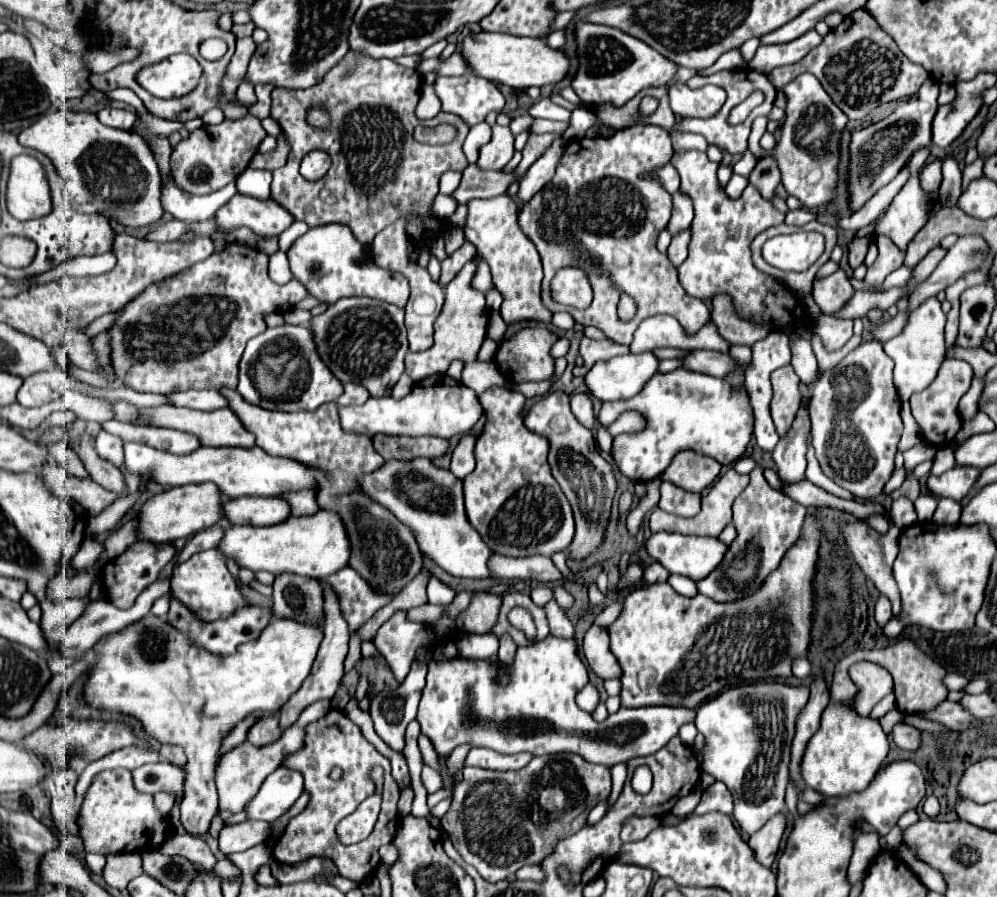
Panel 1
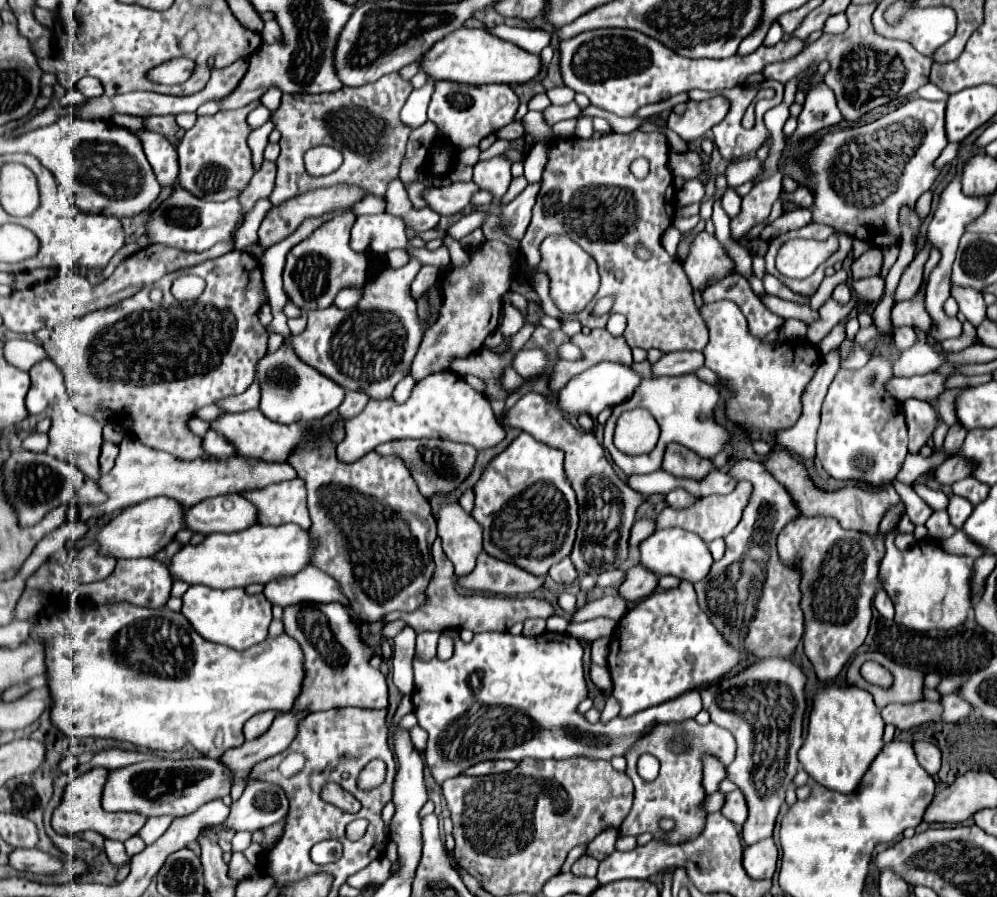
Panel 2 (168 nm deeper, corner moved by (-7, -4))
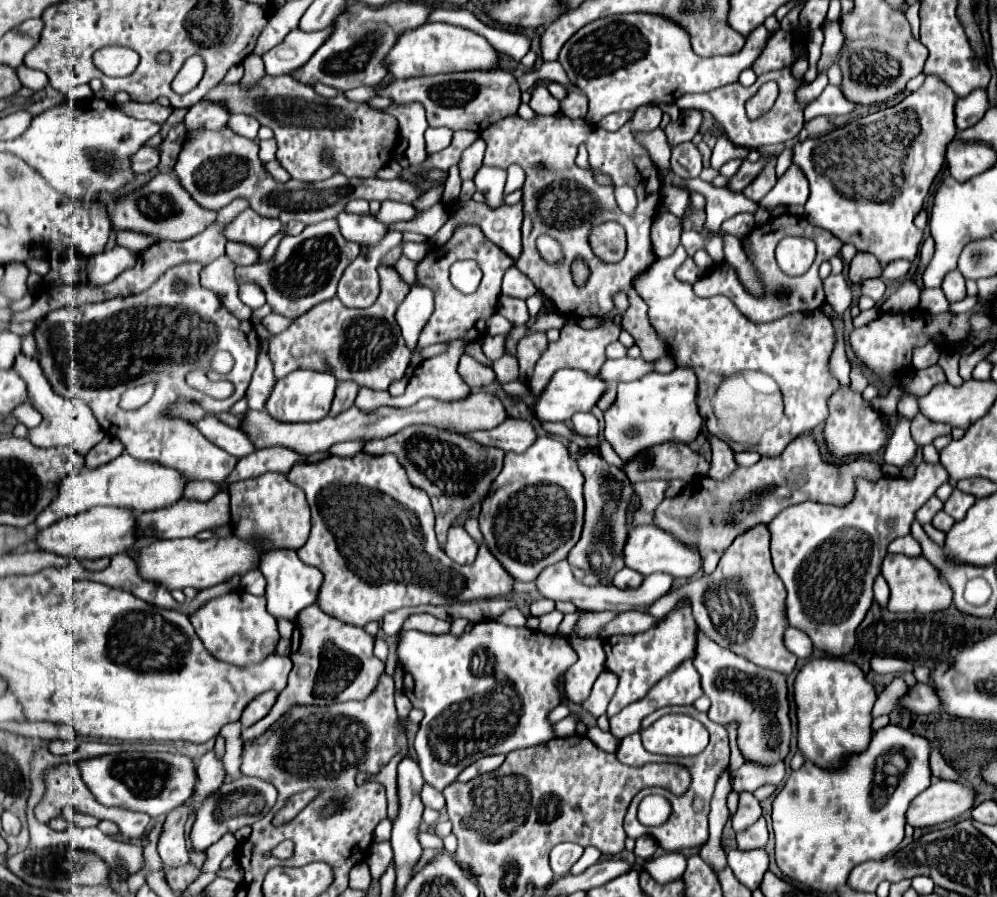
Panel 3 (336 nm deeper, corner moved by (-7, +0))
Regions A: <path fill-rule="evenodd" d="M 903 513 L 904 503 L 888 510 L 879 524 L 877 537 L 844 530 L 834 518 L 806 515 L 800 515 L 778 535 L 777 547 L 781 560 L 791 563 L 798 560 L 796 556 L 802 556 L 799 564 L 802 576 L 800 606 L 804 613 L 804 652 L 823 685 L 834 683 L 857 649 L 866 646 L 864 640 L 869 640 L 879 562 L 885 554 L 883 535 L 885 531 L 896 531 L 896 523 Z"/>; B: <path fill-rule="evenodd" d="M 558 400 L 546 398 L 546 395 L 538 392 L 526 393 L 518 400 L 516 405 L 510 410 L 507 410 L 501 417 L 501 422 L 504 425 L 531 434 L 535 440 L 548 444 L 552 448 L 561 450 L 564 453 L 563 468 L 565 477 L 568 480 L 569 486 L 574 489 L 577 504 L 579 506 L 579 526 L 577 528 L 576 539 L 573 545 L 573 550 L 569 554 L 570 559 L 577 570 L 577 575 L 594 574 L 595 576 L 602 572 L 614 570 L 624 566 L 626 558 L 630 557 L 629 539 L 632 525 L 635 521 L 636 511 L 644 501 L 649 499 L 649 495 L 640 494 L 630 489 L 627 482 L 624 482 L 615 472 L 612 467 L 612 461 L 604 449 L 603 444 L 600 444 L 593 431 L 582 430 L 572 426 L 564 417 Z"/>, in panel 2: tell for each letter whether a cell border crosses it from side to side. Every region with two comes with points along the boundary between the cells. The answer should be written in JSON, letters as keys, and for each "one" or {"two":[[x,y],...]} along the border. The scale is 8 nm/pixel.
{"A":"one","B":"one"}

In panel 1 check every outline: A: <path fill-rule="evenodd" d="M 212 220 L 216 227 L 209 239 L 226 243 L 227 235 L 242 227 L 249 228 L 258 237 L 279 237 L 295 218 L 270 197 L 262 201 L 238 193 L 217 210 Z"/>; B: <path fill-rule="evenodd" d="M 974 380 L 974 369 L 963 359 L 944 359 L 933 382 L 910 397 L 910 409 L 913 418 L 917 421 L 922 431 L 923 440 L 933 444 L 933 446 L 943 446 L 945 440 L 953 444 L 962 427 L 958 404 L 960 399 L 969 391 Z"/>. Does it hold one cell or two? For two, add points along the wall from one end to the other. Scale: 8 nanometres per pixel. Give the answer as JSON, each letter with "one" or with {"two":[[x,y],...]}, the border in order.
{"A":"one","B":"one"}

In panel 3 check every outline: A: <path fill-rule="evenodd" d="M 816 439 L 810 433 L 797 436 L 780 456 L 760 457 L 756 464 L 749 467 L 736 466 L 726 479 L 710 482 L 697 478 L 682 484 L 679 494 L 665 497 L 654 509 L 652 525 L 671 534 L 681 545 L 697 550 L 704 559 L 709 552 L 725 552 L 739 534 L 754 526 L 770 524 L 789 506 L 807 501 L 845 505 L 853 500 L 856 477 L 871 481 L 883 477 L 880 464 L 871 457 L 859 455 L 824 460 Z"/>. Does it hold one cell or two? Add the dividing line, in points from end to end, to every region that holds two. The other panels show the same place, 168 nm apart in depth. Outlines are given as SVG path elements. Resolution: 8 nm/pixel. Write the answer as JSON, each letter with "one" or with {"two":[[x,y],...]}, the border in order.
{"A":"one"}

